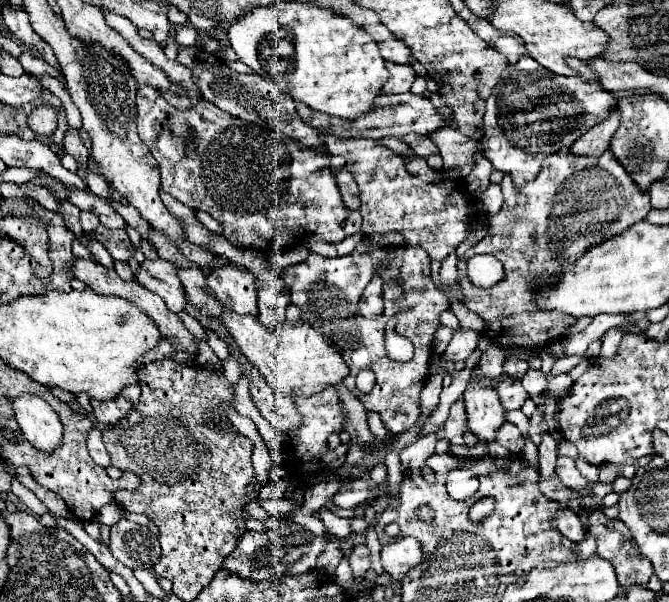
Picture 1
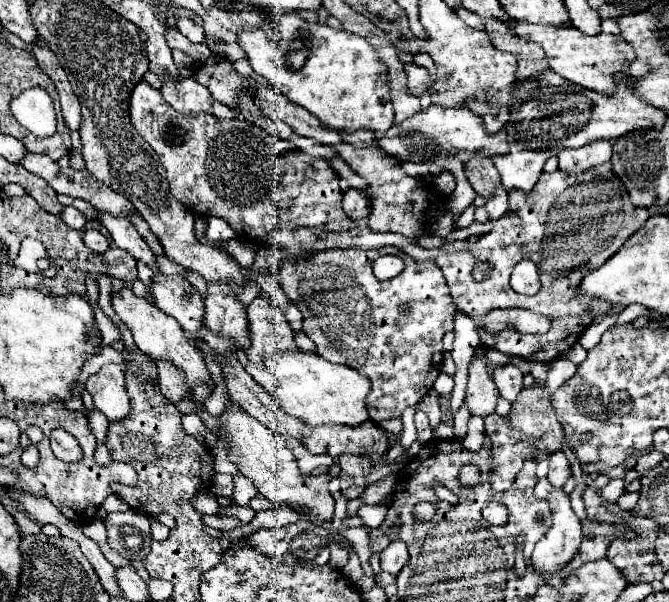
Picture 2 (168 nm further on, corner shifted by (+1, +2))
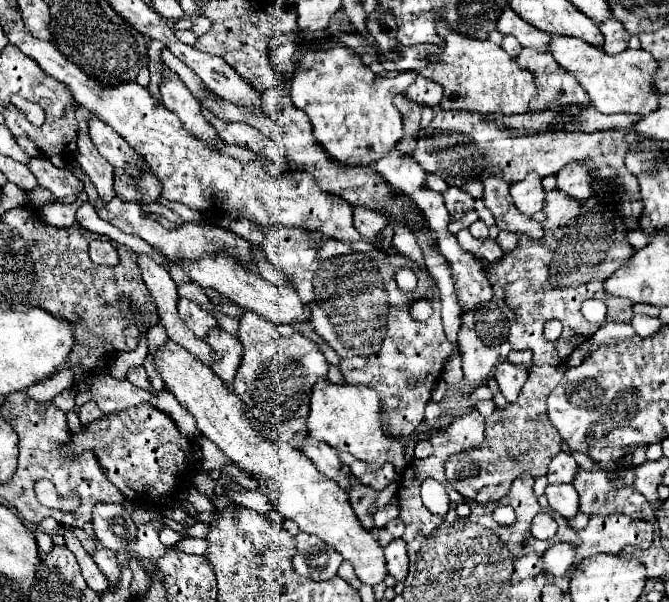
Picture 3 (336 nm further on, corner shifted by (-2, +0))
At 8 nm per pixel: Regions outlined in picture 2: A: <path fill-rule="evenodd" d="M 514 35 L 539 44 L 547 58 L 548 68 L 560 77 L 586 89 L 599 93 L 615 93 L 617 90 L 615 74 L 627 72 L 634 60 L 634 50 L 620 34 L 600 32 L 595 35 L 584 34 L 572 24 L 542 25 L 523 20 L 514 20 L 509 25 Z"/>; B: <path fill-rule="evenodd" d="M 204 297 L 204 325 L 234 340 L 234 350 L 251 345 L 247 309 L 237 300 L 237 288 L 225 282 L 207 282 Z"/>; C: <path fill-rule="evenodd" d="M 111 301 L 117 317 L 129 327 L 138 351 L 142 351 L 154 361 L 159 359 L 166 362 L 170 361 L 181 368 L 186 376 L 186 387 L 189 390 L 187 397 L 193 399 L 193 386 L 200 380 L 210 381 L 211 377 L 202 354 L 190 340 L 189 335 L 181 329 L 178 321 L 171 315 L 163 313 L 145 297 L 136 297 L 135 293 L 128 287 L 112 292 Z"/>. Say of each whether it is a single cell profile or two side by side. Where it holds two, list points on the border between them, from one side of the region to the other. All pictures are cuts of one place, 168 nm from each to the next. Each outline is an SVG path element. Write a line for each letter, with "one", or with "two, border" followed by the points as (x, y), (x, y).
A: one
B: one
C: one

